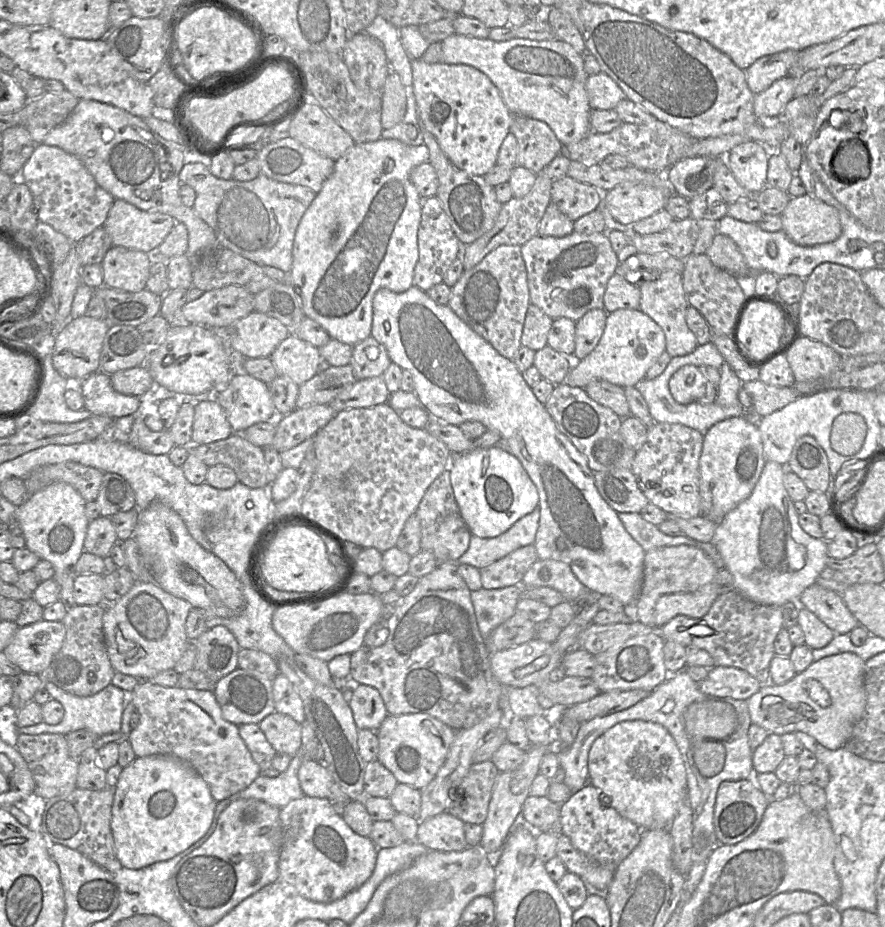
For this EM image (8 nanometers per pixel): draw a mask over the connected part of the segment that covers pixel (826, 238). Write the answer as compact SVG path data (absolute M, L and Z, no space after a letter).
M811 195L791 197L780 216L782 231L801 246L833 242L842 232L837 209Z

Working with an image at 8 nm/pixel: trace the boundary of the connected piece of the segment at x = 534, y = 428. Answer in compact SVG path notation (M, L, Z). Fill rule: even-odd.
M415 285L402 293L386 288L375 293L371 337L386 348L393 363L412 373L414 392L426 411L448 424L459 426L466 421L478 421L487 430L500 433L501 447L520 460L538 490L540 521L533 544L538 559L568 564L577 579L598 595L610 595L623 605L636 603L643 583L646 552L627 532L618 513L600 495L586 457L559 430L513 360L500 355L448 305L435 303Z

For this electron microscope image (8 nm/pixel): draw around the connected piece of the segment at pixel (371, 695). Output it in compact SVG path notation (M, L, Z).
M360 684L353 691L349 706L358 729L376 731L388 716L379 691L368 685Z

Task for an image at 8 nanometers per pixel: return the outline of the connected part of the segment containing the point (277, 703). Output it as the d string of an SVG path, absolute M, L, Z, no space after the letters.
M282 673L273 679L273 699L275 711L291 716L302 724L306 720L302 699L294 685Z

